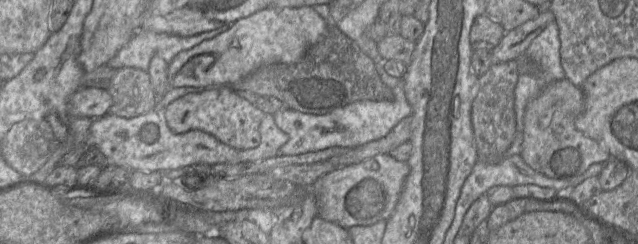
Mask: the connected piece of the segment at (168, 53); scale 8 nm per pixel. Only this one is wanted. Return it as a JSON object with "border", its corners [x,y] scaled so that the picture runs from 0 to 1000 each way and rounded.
{"border":[[[362,98],[296,152],[216,123],[208,152],[168,254],[168,270],[188,283],[208,275],[230,291],[241,225],[266,254],[281,213],[295,205],[320,164],[356,127]]]}

